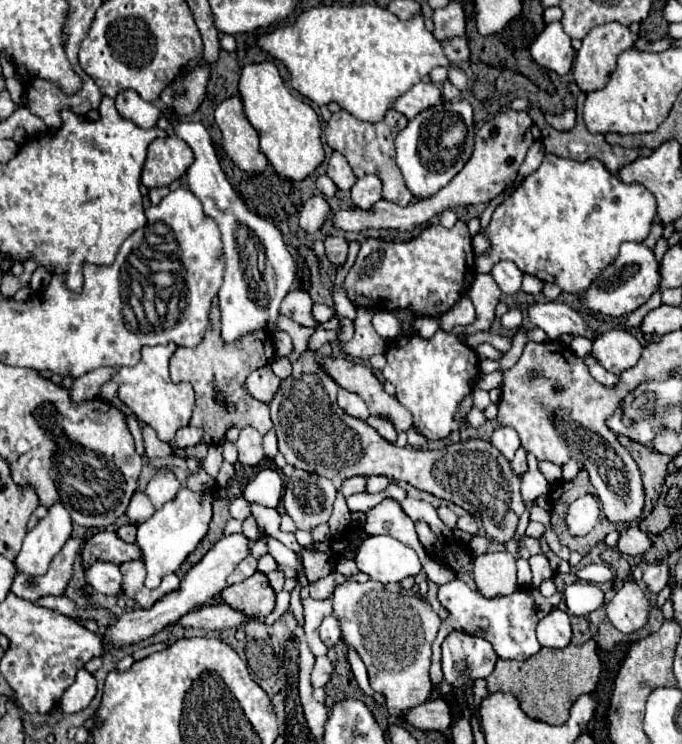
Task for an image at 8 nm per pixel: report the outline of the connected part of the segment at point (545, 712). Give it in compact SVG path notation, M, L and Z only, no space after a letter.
M591 638L584 645L568 645L564 649L542 649L538 655L526 661L504 661L498 659L494 671L488 677L488 691L510 691L516 693L522 709L550 725L564 725L570 715L572 703L582 693L592 693L598 679L606 677L604 665L596 653L596 641Z

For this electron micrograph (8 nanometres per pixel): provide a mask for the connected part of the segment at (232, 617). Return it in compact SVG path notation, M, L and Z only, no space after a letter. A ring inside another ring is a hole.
M224 603L220 605L204 605L200 609L194 609L186 615L182 615L176 625L180 627L198 627L206 631L222 631L228 627L238 627L240 623L248 621L248 617Z

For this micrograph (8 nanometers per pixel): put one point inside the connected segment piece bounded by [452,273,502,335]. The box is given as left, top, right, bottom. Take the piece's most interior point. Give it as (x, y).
(484, 292)

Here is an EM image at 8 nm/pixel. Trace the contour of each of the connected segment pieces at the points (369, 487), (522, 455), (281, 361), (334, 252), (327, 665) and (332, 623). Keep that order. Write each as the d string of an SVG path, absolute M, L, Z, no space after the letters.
M366 477L366 493L378 493L384 491L388 485L386 477Z
M522 446L517 449L514 459L510 462L510 465L513 472L519 477L527 471L527 452Z
M276 355L276 359L272 361L272 369L274 369L274 373L276 373L280 379L286 379L286 377L292 373L292 363L288 361L288 357Z
M328 235L324 239L324 249L326 249L326 257L330 259L330 263L334 263L334 265L344 265L346 263L346 257L348 257L348 241L344 237Z
M316 657L316 665L312 671L312 685L324 687L332 675L332 663L328 657Z
M326 617L322 621L322 625L320 625L320 639L324 641L326 647L334 647L342 639L340 625L338 625L338 621L334 617Z

